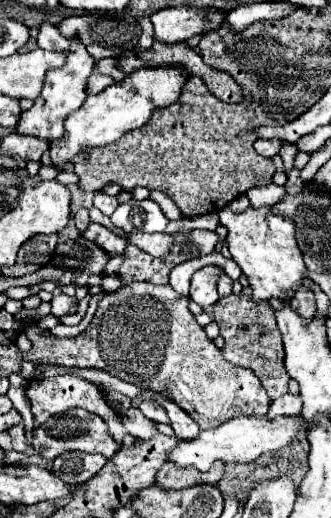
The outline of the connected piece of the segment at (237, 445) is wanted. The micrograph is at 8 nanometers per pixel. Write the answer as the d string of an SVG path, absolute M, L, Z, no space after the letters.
M238 416L234 420L228 420L226 424L220 424L216 428L204 430L200 432L194 440L188 442L180 442L168 456L166 460L186 468L198 468L200 472L208 472L210 466L214 462L222 462L222 464L246 464L246 462L254 462L260 454L264 452L276 452L280 448L284 448L286 444L290 444L292 440L296 440L296 430L304 426L306 428L306 420L302 418L282 418L282 420L266 420L264 416L256 418L256 416Z

